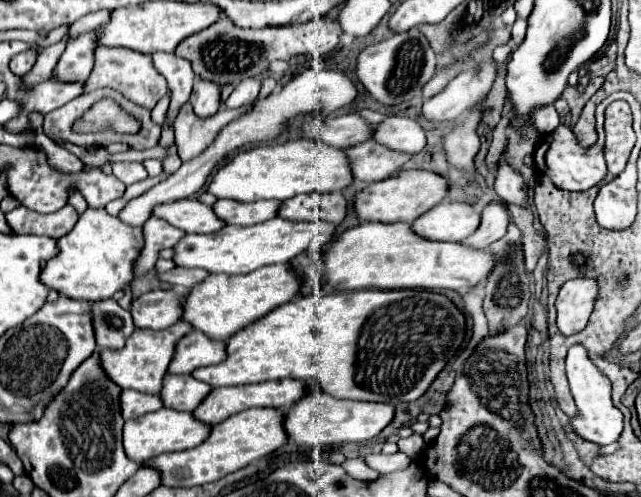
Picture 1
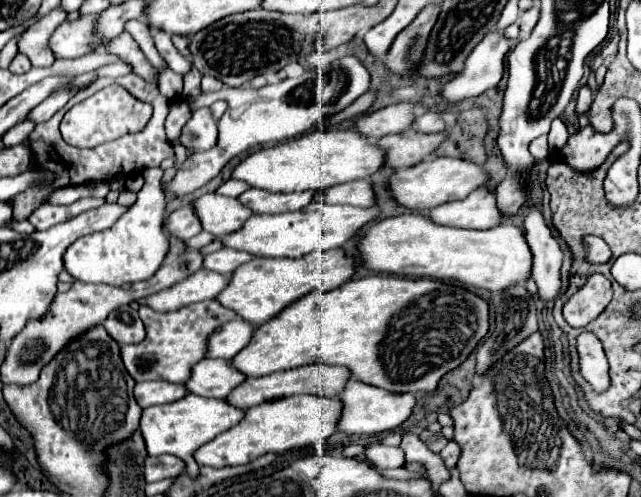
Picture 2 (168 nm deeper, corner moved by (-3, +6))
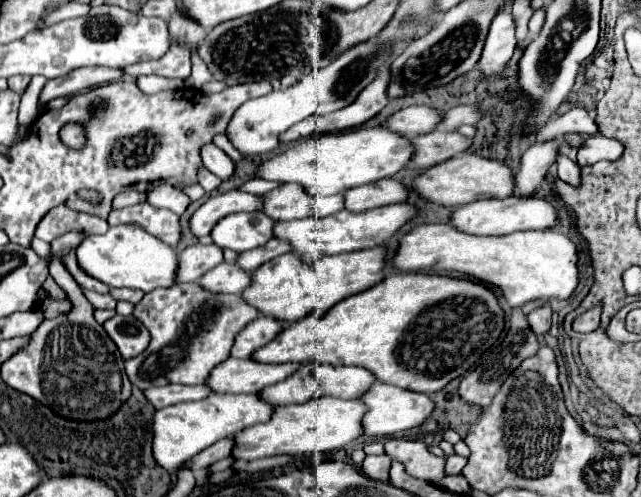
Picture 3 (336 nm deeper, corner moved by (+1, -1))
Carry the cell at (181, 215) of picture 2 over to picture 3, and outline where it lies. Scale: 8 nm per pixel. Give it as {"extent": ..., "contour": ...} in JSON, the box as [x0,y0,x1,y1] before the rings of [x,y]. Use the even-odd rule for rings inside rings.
{"extent":[191,190,261,238],"contour":[[[231,190],[225,194],[217,194],[209,198],[193,216],[191,216],[191,232],[201,238],[207,236],[215,222],[221,218],[235,214],[235,212],[261,212],[261,198],[259,194],[249,194],[243,190]]]}

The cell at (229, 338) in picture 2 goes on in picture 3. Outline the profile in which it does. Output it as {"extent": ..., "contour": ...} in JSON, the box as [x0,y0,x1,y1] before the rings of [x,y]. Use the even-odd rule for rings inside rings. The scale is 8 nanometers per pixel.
{"extent":[231,316,283,358],"contour":[[[259,316],[249,326],[245,326],[245,330],[239,332],[239,336],[235,338],[231,356],[233,358],[251,358],[251,354],[255,350],[269,344],[281,330],[283,330],[283,324],[279,324],[275,318]]]}

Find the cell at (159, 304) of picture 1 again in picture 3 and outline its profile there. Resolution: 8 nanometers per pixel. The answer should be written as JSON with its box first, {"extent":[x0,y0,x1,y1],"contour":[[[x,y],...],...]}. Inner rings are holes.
{"extent":[199,262,251,294],"contour":[[[221,262],[213,270],[201,276],[199,284],[211,292],[225,292],[225,294],[241,294],[251,284],[251,274],[241,270],[237,264]]]}

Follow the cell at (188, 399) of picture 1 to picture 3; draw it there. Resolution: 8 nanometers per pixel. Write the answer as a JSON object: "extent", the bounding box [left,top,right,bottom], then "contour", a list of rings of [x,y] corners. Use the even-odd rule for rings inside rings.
{"extent":[207,358,301,394],"contour":[[[227,358],[223,364],[213,368],[207,386],[219,394],[251,394],[277,384],[291,376],[301,364],[261,364],[255,360]]]}

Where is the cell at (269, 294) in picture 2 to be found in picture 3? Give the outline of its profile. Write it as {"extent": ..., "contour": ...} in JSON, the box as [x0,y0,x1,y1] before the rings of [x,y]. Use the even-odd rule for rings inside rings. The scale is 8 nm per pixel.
{"extent":[243,246,387,324],"contour":[[[379,246],[371,250],[333,254],[329,258],[319,258],[313,266],[305,266],[305,262],[297,258],[297,254],[287,252],[265,262],[251,274],[253,286],[243,292],[243,298],[251,306],[261,310],[261,314],[293,324],[311,312],[327,312],[343,298],[359,294],[381,282],[385,276],[385,254],[387,250]]]}

